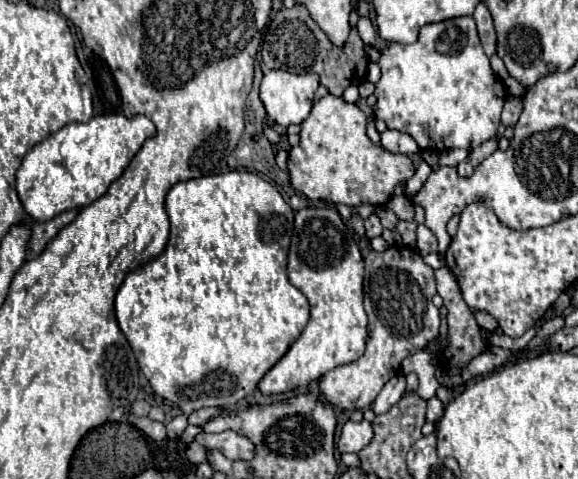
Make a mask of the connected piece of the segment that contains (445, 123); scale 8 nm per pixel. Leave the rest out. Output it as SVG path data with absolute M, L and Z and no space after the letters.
M472 16L428 24L420 30L418 42L414 44L388 44L382 50L378 64L382 68L382 78L376 84L374 92L374 116L382 118L390 130L402 130L404 134L410 134L422 150L470 150L472 146L480 146L496 134L496 128L500 124L500 112L506 100L506 88L492 74L488 56L484 54L478 40Z

